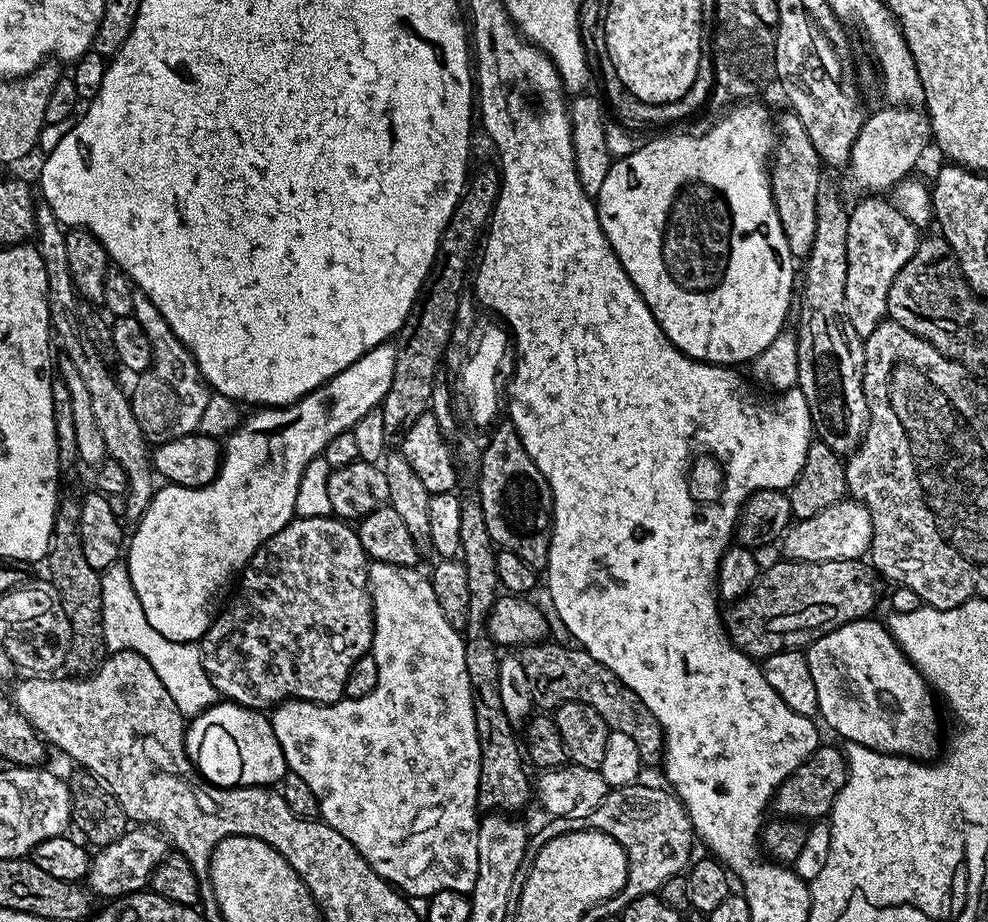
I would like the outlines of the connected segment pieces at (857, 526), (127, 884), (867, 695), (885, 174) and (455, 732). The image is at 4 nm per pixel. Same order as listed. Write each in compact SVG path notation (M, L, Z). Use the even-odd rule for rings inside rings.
M845 498L839 500L827 510L814 514L814 518L796 520L784 533L783 555L790 560L806 562L830 562L831 560L863 561L869 555L872 546L872 519L870 510L859 500Z
M136 826L122 834L118 842L99 849L92 856L92 866L88 869L86 887L93 897L104 896L105 901L116 900L119 896L129 896L143 892L152 883L154 870L170 851L170 845L159 831Z
M865 618L850 622L809 644L806 655L820 699L819 719L824 719L844 742L861 744L873 748L875 752L883 752L886 756L909 756L911 760L925 762L931 761L941 751L937 697L928 681L912 665L910 657L901 650L899 642L881 621L879 624L876 618Z
M883 106L865 119L846 165L848 176L864 194L880 194L893 189L924 156L932 140L932 124L916 106Z
M393 564L368 565L368 591L372 594L372 646L370 655L378 662L378 686L366 694L366 698L357 700L337 700L335 704L315 704L309 700L285 700L271 709L272 729L278 738L278 746L282 746L282 754L288 763L288 772L298 774L304 779L306 786L314 790L320 803L319 819L328 824L342 838L346 838L370 862L370 866L383 880L395 886L401 893L409 897L427 898L442 890L454 890L465 894L471 893L474 882L478 878L478 830L481 813L478 811L478 778L480 777L480 747L478 746L478 730L474 720L474 702L472 687L466 670L466 650L464 637L450 622L446 622L446 614L442 614L442 606L438 606L438 598L434 598L434 586L427 575L420 573L419 567L407 568Z

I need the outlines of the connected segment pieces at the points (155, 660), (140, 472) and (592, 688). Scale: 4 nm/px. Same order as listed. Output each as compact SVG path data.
M120 562L111 564L109 568L103 569L100 581L102 582L102 626L108 631L106 646L109 653L133 652L134 654L142 654L142 658L146 658L150 662L161 678L162 684L169 691L171 698L174 699L174 704L178 707L179 712L186 718L199 716L204 712L204 709L214 704L217 701L218 693L205 672L199 647L192 642L187 644L174 642L170 638L158 634L158 630L154 630L154 626L150 626L150 622L146 622L142 602L138 602L138 594L134 592L127 567Z
M40 202L36 205L36 234L34 245L35 254L38 260L44 264L44 282L48 291L48 315L51 327L60 335L60 342L64 348L63 355L74 364L74 368L81 375L86 383L86 390L90 393L91 405L93 407L94 418L101 428L102 438L105 439L108 455L111 460L121 463L122 470L127 476L128 491L123 497L122 512L135 524L144 516L149 509L153 494L156 492L158 484L154 465L151 461L151 451L147 439L141 427L138 426L137 419L133 416L133 408L129 395L116 384L115 380L108 374L103 364L95 357L92 350L88 350L88 343L92 336L88 333L86 325L80 321L80 304L82 297L76 291L74 282L70 278L70 262L66 258L66 238L64 237L66 228L60 223L59 218L50 210L50 206Z
M547 644L529 647L524 666L542 704L544 700L548 710L564 702L582 702L586 706L594 706L611 731L630 734L630 738L634 738L641 765L659 765L664 755L664 731L658 718L646 710L646 702L642 702L642 698L638 698L638 694L626 687L610 669L602 666L602 662L590 658L590 654L583 648L559 648L556 644Z

